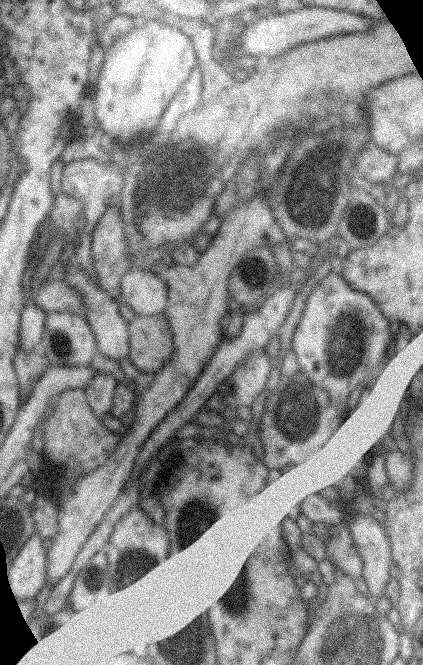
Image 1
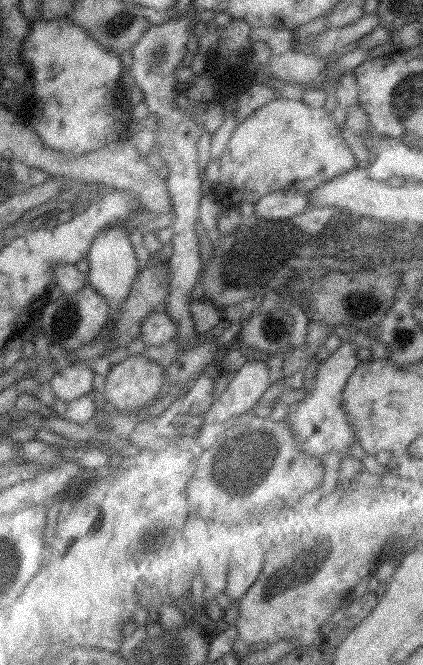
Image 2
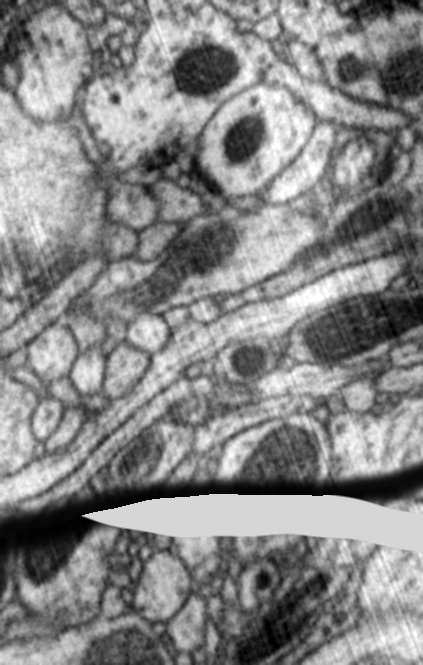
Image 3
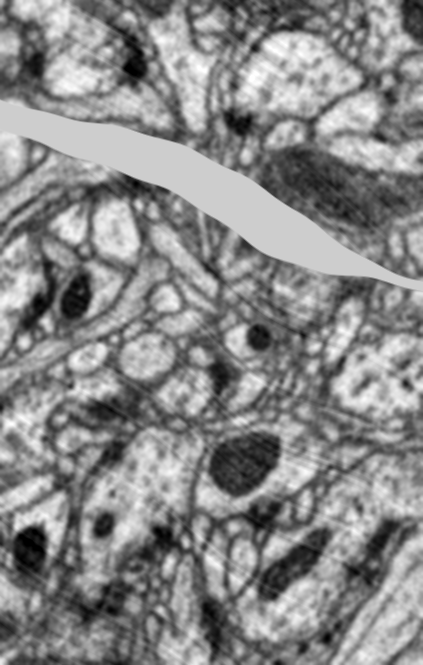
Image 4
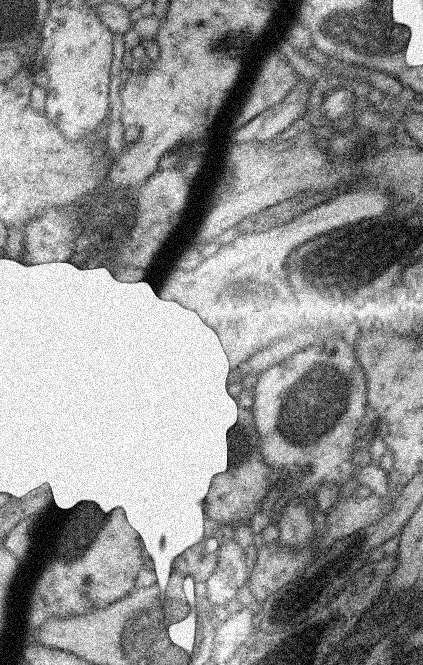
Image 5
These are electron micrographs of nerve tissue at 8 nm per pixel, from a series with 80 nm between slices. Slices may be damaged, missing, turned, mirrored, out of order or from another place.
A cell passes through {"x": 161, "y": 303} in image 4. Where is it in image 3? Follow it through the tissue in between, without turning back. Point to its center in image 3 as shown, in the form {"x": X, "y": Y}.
{"x": 150, "y": 332}

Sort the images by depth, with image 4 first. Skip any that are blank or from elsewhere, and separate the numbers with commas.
4, 2, 1, 5, 3

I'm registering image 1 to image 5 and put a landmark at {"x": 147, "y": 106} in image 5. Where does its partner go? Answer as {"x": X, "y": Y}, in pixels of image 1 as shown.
{"x": 22, "y": 144}

